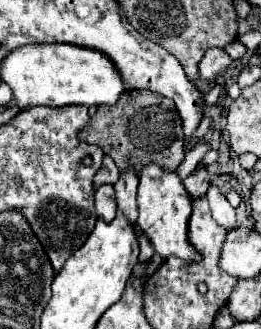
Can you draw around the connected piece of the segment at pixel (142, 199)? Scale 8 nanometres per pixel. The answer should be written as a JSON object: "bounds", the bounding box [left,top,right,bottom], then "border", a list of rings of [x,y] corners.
{"bounds":[136,164,200,264],"border":[[[150,164],[142,170],[140,186],[138,186],[138,210],[140,216],[136,228],[150,238],[154,250],[162,258],[176,256],[186,262],[194,262],[194,264],[200,262],[200,254],[196,252],[196,248],[192,248],[188,240],[188,220],[192,214],[192,204],[182,186],[182,180],[174,172],[164,172],[156,164]]]}

